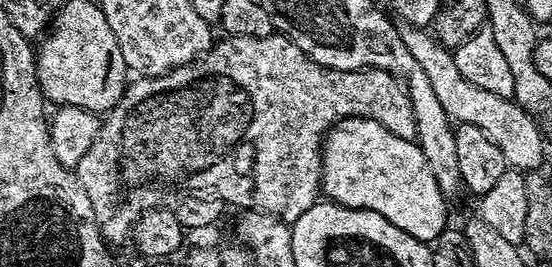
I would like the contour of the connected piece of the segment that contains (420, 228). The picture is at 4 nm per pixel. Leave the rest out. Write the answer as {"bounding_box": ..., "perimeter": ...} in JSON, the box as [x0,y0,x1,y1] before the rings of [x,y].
{"bounding_box":[322,118,449,243],"perimeter":[[[344,118],[324,135],[322,194],[351,210],[369,210],[386,216],[394,228],[410,232],[420,242],[435,243],[449,225],[446,196],[430,172],[426,156],[415,141],[394,136],[378,120]]]}

